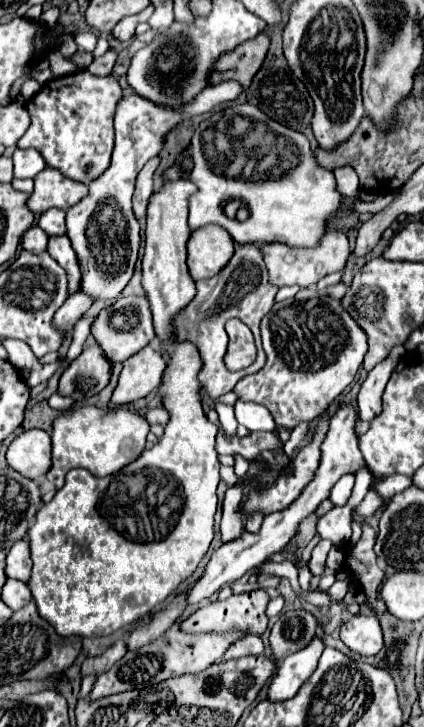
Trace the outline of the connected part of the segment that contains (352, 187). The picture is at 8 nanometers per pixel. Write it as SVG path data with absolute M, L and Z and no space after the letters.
M350 166L336 168L334 176L336 176L336 190L344 198L356 198L358 196L358 176L356 176L354 168L350 168Z

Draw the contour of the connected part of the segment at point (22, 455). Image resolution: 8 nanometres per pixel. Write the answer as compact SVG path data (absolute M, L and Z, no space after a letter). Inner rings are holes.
M26 430L18 434L6 452L8 466L26 478L40 478L50 470L52 448L50 436L44 430Z

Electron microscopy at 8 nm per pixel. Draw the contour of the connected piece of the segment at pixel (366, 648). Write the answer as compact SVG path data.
M352 616L340 630L342 642L360 656L374 656L380 652L382 628L374 616Z

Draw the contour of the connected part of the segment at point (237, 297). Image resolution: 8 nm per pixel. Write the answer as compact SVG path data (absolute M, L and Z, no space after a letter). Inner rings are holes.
M238 244L232 260L216 276L196 282L196 286L198 286L196 298L190 302L190 306L176 320L178 338L192 340L200 350L204 366L200 370L198 380L204 386L206 394L210 394L212 398L232 392L238 380L242 380L248 374L256 374L266 364L266 354L264 354L262 342L260 342L260 320L274 306L278 288L268 282L268 270L266 270L260 248L262 248L260 244ZM230 318L240 318L252 330L252 334L258 342L258 358L254 360L252 366L244 368L242 374L234 374L224 366L224 352L228 346L228 336L226 336L224 324Z

